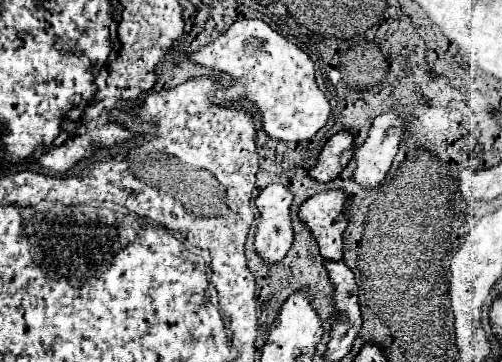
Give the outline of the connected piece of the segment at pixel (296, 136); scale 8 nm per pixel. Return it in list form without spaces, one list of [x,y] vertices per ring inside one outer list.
[[[237,20],[231,24],[227,32],[223,32],[215,42],[203,46],[193,54],[193,62],[199,62],[203,66],[209,66],[213,70],[227,72],[233,76],[233,86],[219,88],[215,92],[217,102],[227,102],[227,100],[239,100],[247,98],[251,100],[257,110],[263,116],[263,130],[279,140],[285,142],[301,142],[301,140],[311,140],[319,128],[323,128],[331,116],[331,104],[325,98],[325,94],[319,90],[315,84],[315,68],[311,58],[293,42],[277,34],[271,26],[267,26],[263,20]]]

